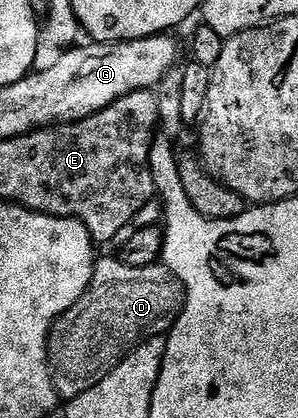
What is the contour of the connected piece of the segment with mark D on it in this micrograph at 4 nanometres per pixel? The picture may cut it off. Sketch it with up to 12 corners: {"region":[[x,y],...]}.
{"region":[[99,257],[56,319],[48,369],[67,402],[167,337],[184,286],[163,263]]}

